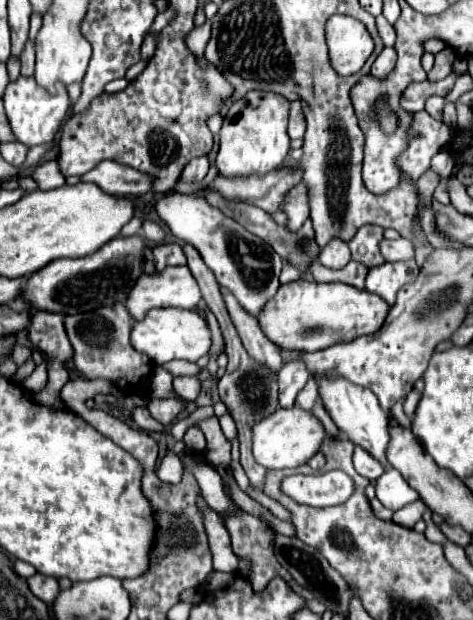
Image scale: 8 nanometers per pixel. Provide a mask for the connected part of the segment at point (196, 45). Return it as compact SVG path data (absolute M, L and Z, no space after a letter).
M206 20L202 26L194 28L188 38L186 38L186 44L190 46L190 50L196 54L196 56L202 56L204 54L204 48L210 40L210 32L212 32L212 20Z

